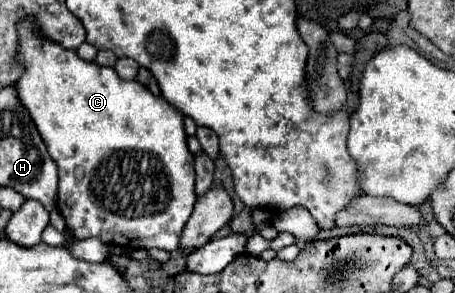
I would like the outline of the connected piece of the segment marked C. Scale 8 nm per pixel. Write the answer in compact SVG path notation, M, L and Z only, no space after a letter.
M26 19L26 21L20 23L20 37L22 37L22 43L20 43L20 51L18 51L18 61L26 65L26 71L16 81L16 87L18 87L20 101L28 107L28 111L32 115L32 121L36 123L36 127L40 131L40 137L44 139L46 147L48 147L50 157L58 165L58 177L60 177L60 181L58 181L58 211L66 219L68 229L74 231L74 235L78 239L98 237L108 245L120 245L124 249L150 249L150 247L156 247L156 249L164 249L168 253L176 251L182 229L184 229L188 217L192 215L192 209L194 209L194 203L196 203L194 165L192 165L192 155L190 155L188 143L186 143L188 137L186 137L186 131L184 131L182 111L168 105L168 101L164 97L152 95L142 83L120 79L112 67L100 67L94 61L82 61L74 51L68 51L64 47L56 47L56 43L46 43L46 39L36 35L32 19Z

